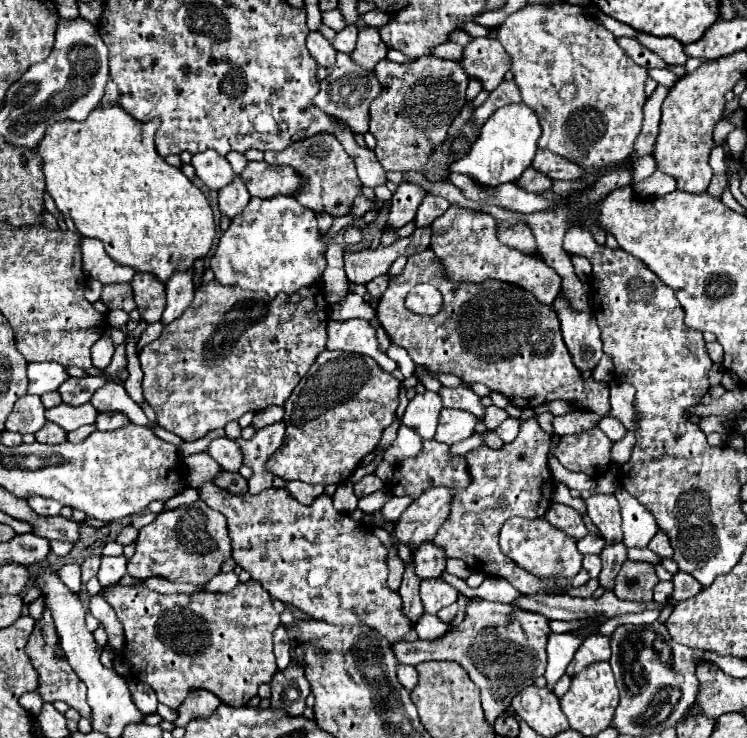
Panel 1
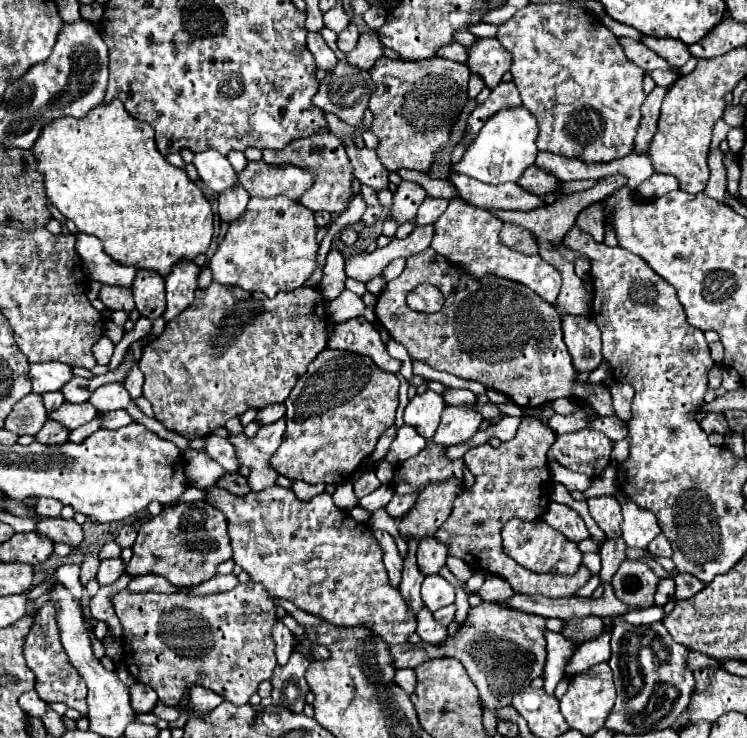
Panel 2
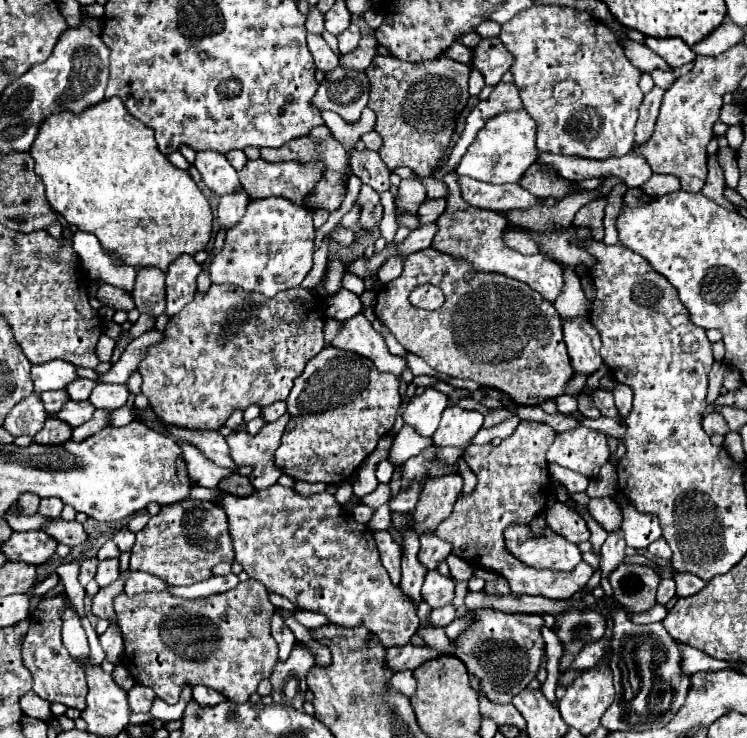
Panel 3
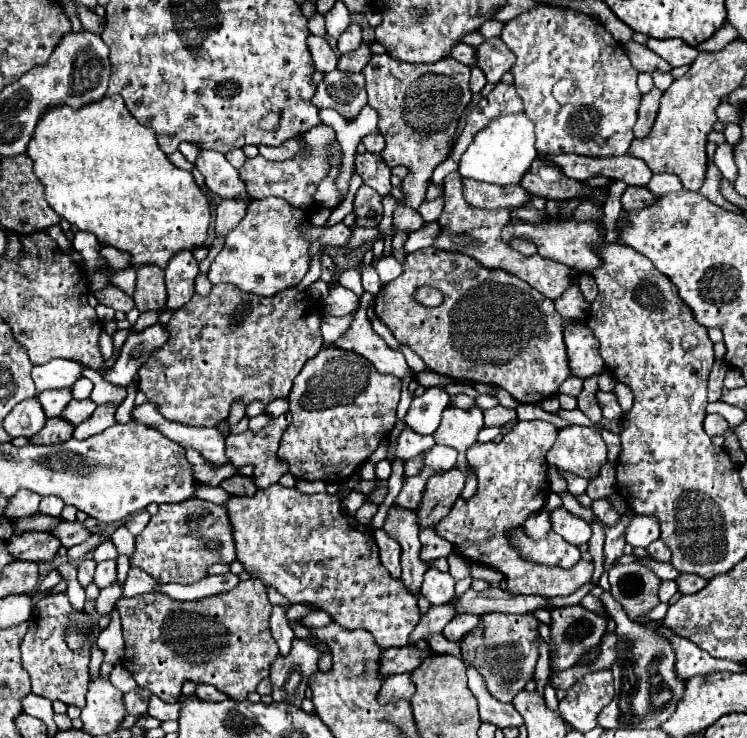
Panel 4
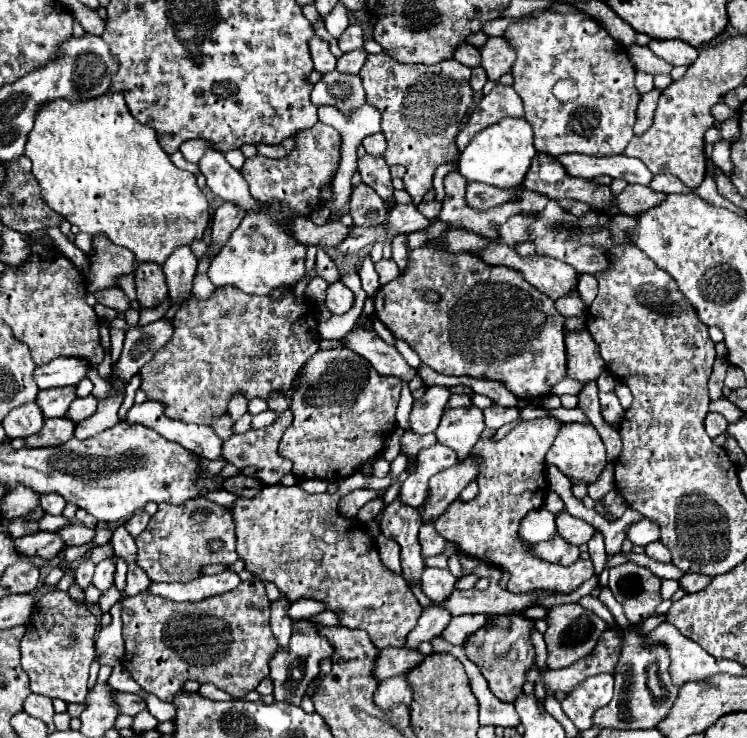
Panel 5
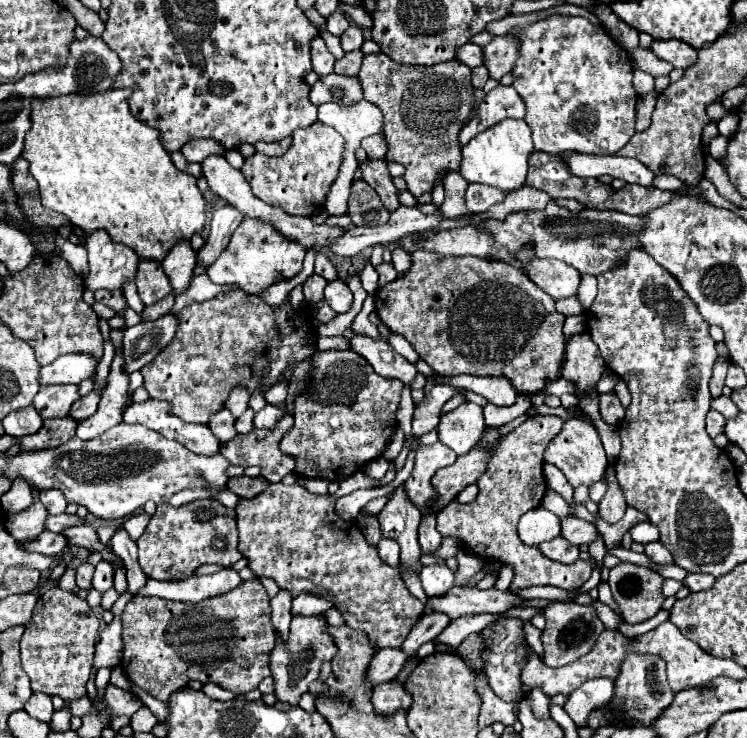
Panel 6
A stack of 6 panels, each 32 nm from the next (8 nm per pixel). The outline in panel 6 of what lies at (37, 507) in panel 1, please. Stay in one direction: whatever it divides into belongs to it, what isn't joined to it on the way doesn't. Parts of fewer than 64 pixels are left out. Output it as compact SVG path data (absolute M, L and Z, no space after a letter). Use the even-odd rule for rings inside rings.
M44 490L40 492L40 502L48 510L48 514L62 514L66 510L66 500L58 490Z

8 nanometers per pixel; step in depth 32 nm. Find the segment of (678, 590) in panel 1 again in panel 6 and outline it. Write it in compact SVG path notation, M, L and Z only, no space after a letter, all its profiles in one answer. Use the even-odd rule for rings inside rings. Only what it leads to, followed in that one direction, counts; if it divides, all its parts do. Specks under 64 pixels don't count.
M688 574L684 578L684 586L690 590L690 592L700 592L700 590L706 590L714 584L714 576L708 576L708 574Z

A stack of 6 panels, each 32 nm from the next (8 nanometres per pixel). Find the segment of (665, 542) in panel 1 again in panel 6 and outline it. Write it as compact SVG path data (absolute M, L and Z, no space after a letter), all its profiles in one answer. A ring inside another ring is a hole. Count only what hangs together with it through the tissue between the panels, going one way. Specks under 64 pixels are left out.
M650 542L646 544L646 556L654 562L654 564L672 564L672 554L668 552L668 548L664 548L664 544L660 542Z

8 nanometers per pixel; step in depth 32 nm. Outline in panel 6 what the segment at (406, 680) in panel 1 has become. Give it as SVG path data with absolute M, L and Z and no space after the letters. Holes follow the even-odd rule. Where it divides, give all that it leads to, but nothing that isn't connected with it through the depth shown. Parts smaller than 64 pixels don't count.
M388 680L386 684L378 684L372 692L372 704L376 712L384 716L392 716L398 708L410 708L412 696L406 692L404 682L400 680Z

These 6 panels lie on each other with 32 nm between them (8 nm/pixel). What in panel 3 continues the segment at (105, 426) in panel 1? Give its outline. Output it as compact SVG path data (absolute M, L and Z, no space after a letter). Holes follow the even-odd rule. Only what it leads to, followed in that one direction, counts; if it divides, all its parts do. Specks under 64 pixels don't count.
M130 393L128 397L128 402L122 406L122 408L118 408L113 410L110 414L110 426L111 427L119 427L129 424L132 420L134 420L134 416L132 416L132 408L134 408L134 400L135 395Z

